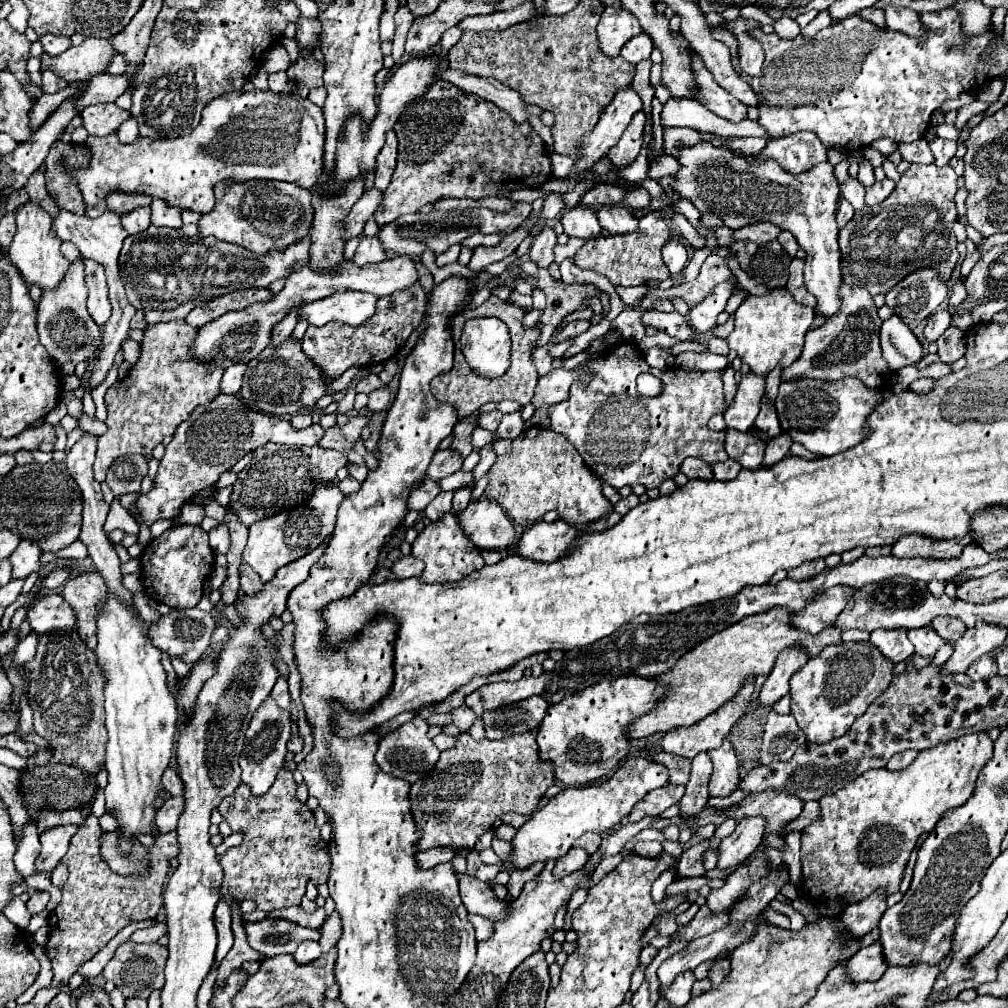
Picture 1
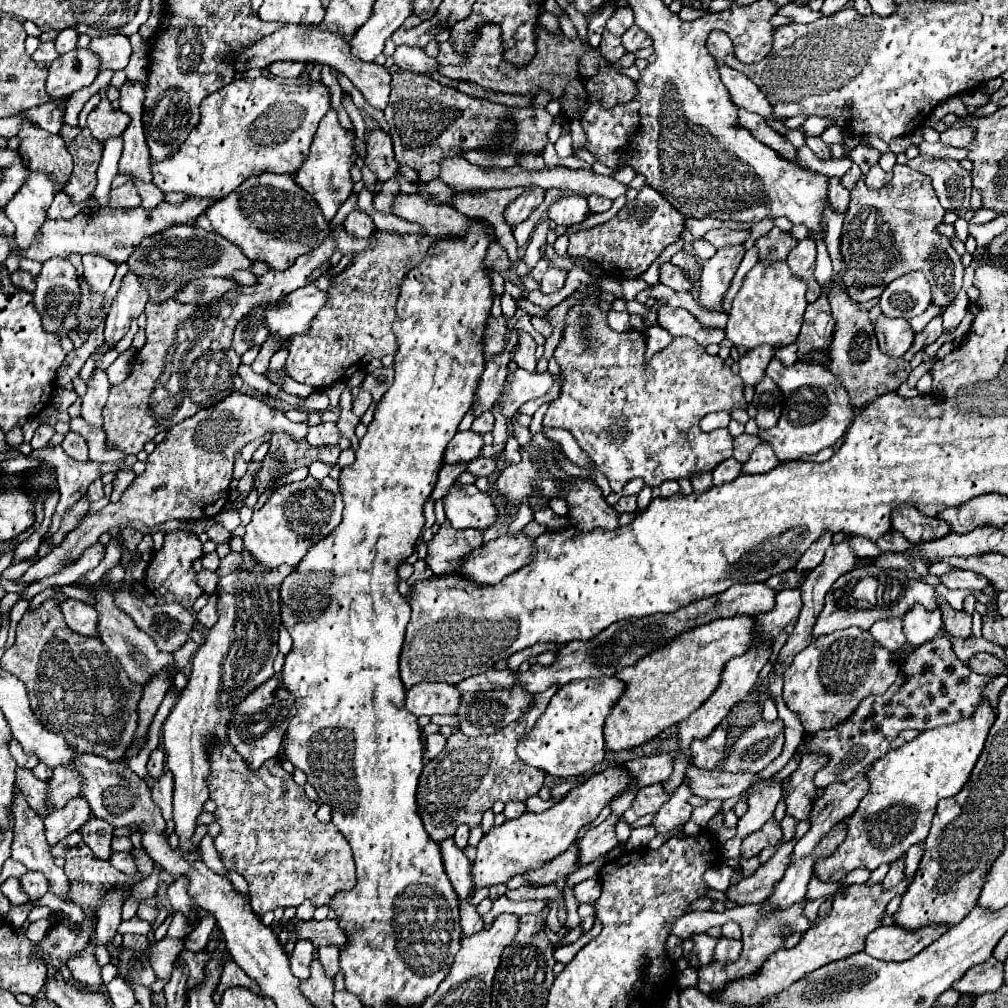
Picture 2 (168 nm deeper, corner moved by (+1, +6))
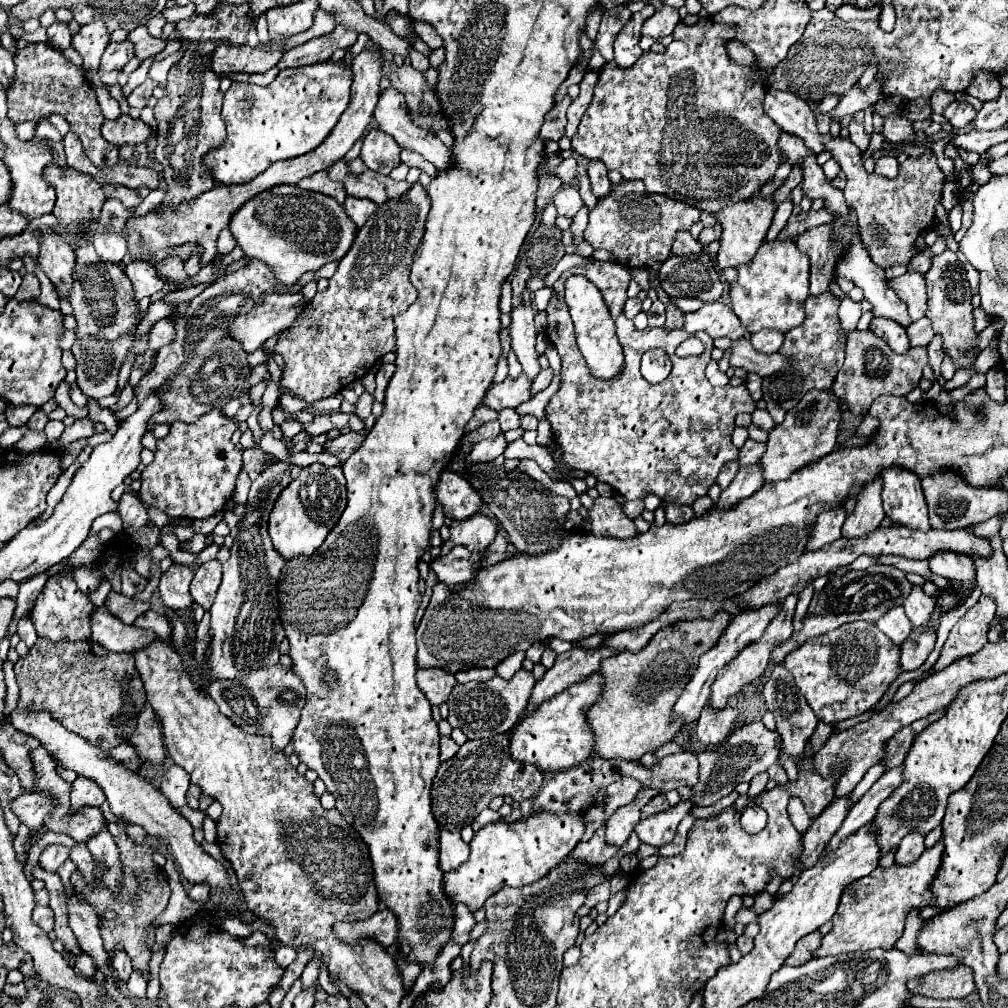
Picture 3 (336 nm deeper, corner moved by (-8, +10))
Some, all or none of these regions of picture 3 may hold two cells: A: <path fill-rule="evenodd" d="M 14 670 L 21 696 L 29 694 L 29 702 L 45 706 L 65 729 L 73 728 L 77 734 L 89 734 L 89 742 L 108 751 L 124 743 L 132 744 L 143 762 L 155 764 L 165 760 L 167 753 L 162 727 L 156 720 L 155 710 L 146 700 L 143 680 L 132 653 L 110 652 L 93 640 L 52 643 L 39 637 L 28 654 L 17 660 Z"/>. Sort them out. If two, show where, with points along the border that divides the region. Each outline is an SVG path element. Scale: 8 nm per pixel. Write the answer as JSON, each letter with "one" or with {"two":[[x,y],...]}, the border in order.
{"A":{"two":[[147,702],[139,713],[137,725],[130,736],[129,742]]}}

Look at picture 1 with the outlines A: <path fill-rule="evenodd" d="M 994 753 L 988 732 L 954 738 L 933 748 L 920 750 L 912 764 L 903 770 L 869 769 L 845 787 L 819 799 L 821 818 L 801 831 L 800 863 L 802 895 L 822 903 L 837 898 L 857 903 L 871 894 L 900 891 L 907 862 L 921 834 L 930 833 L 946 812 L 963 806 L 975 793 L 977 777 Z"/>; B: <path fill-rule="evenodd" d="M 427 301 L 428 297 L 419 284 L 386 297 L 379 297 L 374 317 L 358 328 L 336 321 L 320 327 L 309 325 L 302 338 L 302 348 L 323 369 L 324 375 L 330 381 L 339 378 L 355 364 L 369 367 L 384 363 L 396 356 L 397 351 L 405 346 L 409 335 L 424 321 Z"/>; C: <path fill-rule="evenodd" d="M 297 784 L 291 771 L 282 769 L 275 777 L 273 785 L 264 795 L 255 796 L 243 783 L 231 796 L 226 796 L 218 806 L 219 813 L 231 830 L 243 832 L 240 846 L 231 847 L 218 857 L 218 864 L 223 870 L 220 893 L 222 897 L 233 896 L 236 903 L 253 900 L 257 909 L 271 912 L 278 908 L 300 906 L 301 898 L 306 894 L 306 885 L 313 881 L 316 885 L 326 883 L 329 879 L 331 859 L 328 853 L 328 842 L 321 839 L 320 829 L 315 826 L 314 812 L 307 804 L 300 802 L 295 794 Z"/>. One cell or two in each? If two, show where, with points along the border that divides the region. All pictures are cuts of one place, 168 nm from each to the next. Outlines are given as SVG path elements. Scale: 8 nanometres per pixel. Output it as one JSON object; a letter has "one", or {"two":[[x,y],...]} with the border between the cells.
{"A":"one","B":"one","C":"one"}

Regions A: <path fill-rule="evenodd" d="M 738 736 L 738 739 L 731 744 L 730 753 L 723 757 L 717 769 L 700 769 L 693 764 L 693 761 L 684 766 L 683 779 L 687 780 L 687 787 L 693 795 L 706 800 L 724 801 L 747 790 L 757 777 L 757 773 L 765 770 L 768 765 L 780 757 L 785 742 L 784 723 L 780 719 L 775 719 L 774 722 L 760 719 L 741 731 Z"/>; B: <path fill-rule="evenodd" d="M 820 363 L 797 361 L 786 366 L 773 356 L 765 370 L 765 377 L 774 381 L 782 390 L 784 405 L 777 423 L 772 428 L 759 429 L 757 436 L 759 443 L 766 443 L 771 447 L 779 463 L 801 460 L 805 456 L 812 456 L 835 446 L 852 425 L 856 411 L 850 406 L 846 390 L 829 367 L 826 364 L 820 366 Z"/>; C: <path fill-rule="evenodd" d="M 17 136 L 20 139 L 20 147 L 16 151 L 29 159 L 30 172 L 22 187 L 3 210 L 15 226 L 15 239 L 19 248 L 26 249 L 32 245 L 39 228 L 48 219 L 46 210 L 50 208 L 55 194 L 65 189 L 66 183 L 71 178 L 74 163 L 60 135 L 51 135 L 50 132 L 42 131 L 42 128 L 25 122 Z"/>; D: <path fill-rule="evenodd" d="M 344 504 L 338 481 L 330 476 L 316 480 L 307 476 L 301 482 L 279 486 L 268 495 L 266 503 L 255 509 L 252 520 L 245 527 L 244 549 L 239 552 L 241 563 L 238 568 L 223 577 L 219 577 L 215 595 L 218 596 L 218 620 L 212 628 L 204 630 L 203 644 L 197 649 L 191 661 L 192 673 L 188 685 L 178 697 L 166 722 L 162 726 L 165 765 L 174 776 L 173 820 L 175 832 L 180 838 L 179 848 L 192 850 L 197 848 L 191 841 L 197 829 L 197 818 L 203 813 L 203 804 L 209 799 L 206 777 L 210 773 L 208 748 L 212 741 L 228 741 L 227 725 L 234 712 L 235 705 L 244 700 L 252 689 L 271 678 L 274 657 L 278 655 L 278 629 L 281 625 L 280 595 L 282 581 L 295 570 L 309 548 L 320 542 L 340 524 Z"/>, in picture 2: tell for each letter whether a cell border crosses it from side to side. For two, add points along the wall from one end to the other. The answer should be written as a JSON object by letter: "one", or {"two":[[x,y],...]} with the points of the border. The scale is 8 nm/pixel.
{"A":{"two":[[717,769],[732,774],[740,772],[756,773]]},"B":"one","C":{"two":[[30,172],[45,173],[53,181],[53,191],[55,193]]},"D":{"two":[[244,549],[268,567],[275,567],[284,563],[294,567]]}}

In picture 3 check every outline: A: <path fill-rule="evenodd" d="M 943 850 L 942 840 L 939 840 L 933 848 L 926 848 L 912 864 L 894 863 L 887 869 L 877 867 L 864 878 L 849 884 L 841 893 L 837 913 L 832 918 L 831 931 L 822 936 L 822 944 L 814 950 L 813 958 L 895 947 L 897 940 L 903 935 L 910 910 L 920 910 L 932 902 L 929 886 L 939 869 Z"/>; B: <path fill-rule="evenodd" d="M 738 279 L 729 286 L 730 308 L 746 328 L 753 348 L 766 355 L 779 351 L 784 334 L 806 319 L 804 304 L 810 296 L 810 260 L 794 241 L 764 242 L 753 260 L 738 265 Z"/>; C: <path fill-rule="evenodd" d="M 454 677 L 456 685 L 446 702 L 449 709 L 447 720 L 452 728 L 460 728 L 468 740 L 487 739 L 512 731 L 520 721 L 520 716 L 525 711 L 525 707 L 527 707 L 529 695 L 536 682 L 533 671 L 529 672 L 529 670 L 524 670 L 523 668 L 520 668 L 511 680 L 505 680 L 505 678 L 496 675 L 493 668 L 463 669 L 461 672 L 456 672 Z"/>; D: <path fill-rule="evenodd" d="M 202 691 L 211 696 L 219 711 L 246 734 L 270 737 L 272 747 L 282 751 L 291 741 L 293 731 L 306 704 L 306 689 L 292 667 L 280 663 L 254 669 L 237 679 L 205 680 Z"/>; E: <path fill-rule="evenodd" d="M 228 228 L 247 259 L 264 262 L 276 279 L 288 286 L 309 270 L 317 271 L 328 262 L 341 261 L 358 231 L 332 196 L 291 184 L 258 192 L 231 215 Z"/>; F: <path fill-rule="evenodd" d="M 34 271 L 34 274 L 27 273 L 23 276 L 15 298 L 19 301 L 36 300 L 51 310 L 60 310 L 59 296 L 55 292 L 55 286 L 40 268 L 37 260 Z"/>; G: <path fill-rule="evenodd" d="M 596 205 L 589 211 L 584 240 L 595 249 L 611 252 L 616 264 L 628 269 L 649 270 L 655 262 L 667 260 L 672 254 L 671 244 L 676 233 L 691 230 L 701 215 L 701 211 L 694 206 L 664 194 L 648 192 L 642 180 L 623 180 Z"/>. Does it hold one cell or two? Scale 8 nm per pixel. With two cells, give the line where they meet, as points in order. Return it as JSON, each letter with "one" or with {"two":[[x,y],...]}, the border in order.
{"A":"one","B":{"two":[[783,335],[775,329],[762,329],[749,336]]},"C":{"two":[[495,676],[485,681],[473,680],[456,684]]},"D":"one","E":"one","F":{"two":[[34,273],[39,282],[39,291],[35,299]]},"G":"one"}

